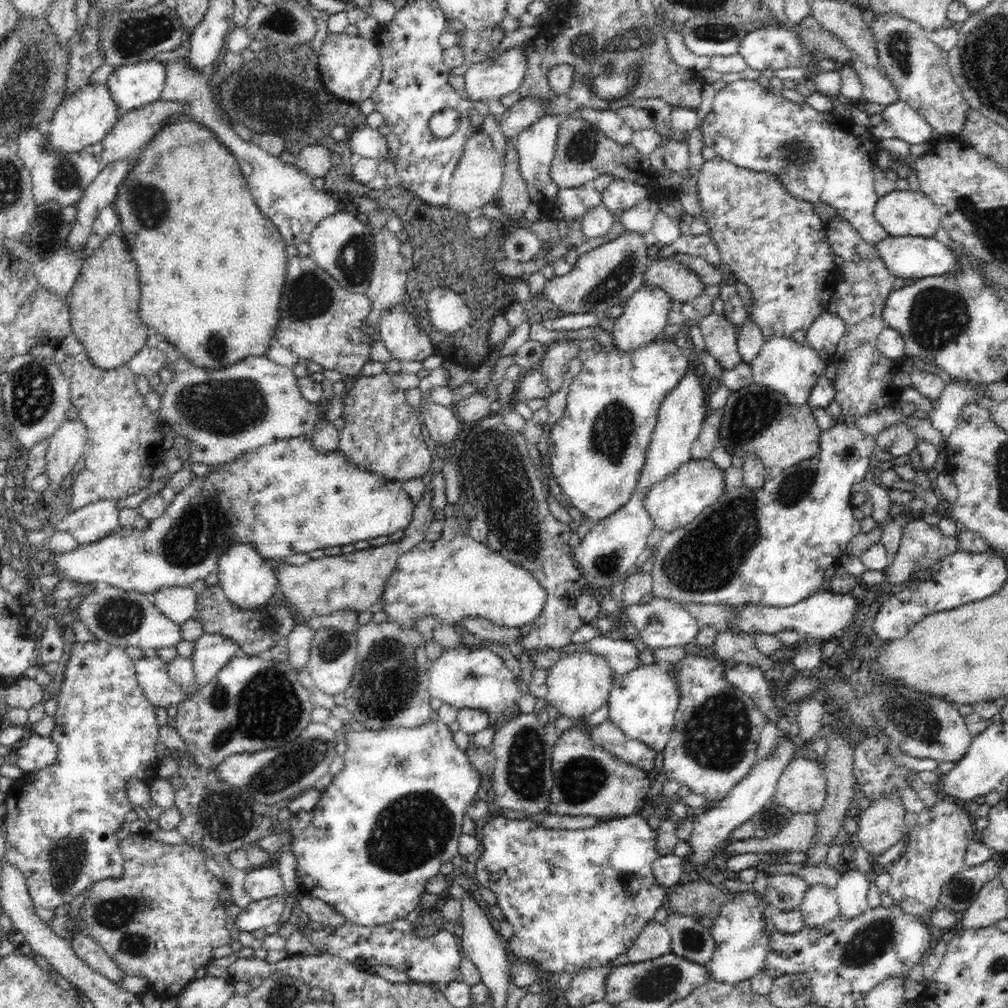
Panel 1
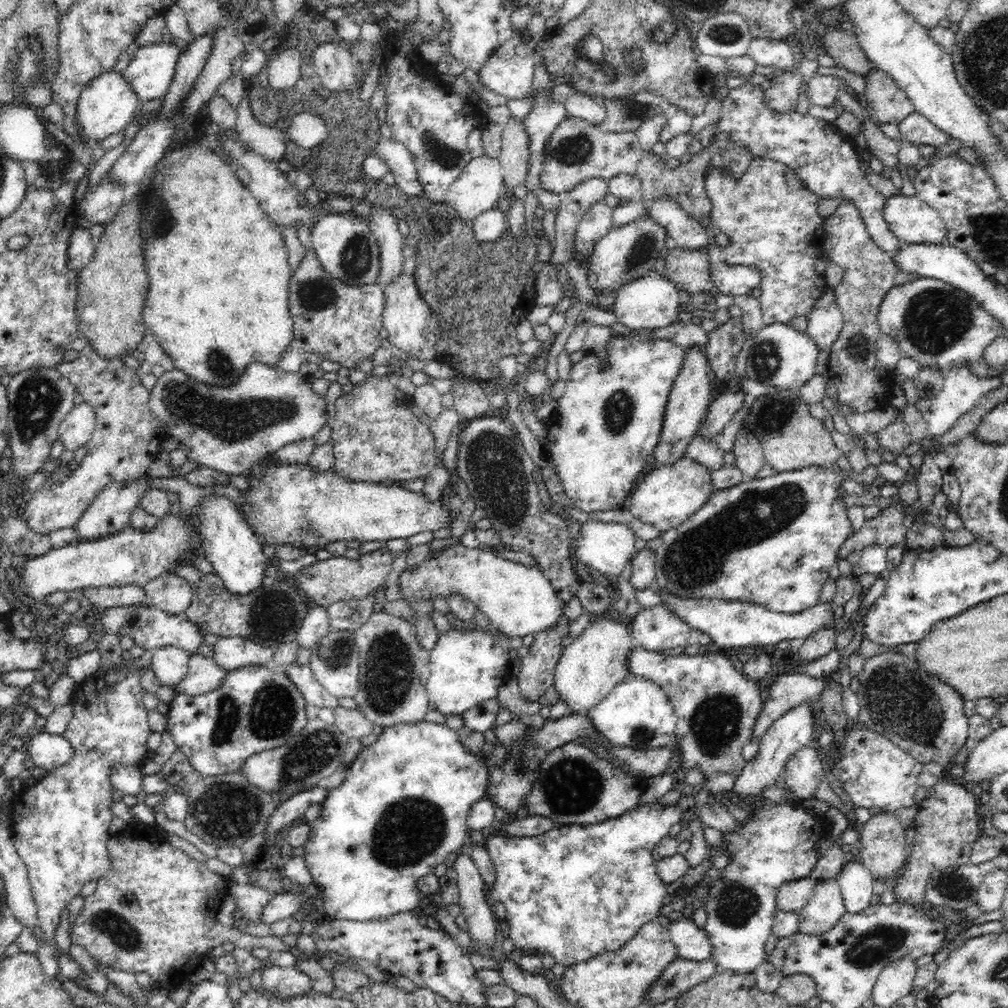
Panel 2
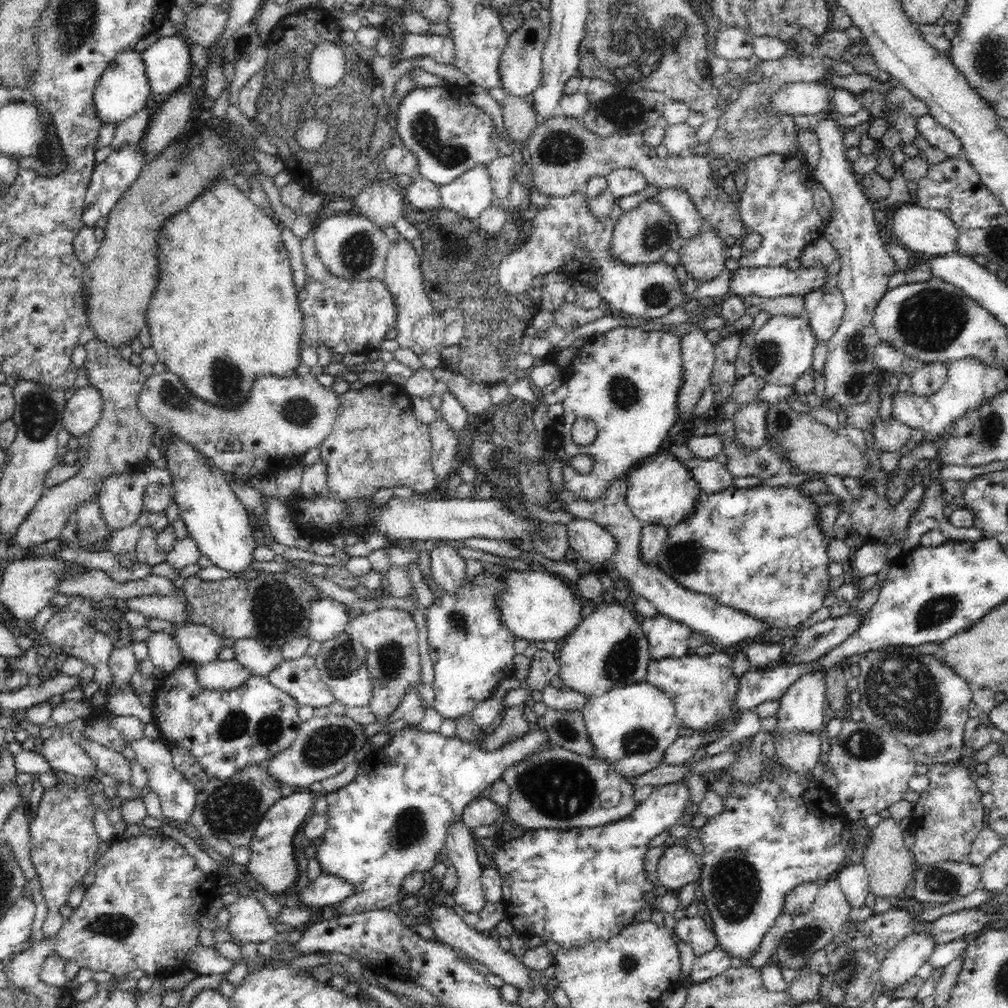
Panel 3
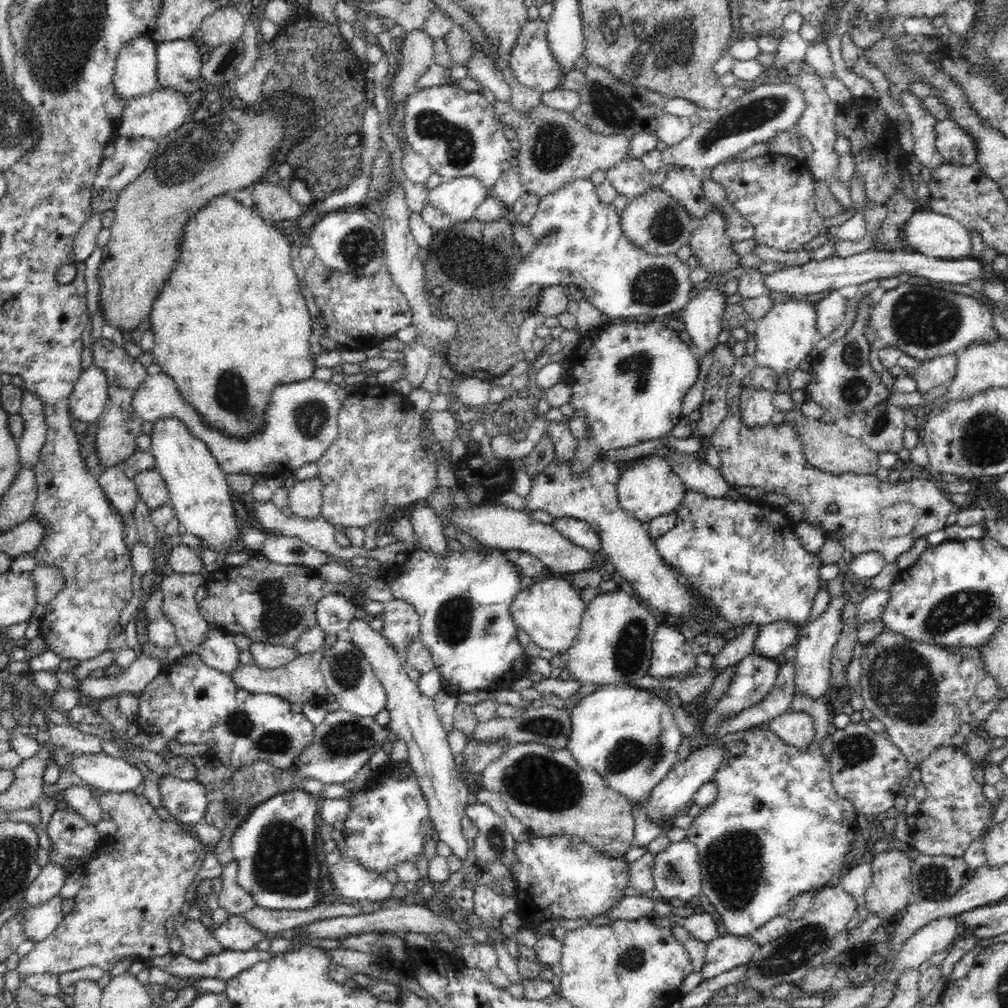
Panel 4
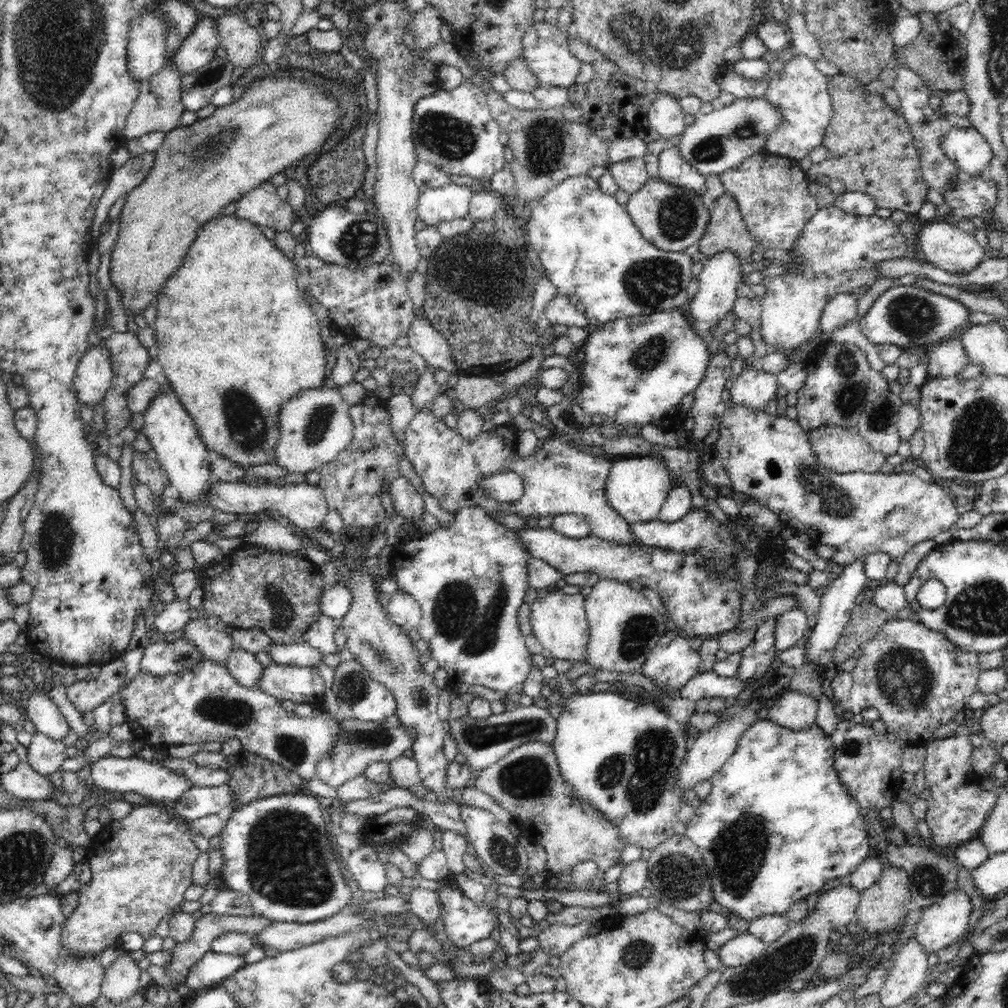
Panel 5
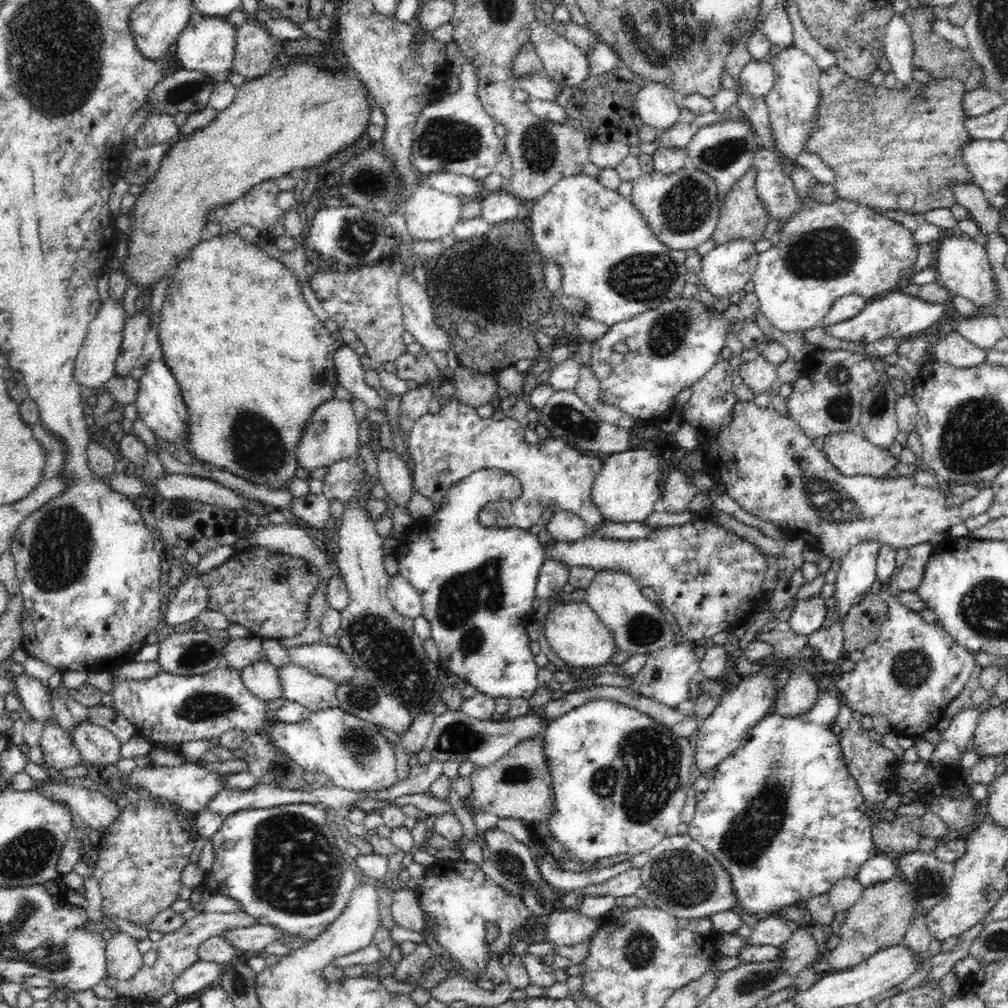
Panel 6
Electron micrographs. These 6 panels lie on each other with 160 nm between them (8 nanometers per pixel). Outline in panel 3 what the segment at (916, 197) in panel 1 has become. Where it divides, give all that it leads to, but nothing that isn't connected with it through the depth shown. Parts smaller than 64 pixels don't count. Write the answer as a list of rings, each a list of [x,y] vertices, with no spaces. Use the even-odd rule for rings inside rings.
[[[916,203],[899,204],[891,212],[890,229],[894,240],[910,250],[913,255],[938,256],[958,250],[958,229],[952,219],[939,210],[927,209]]]

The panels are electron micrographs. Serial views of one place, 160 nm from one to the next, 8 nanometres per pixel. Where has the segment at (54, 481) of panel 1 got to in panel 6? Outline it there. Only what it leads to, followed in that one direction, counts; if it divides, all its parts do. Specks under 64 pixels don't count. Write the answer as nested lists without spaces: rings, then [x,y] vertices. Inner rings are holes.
[[[108,298],[102,302],[98,315],[90,322],[86,341],[82,344],[82,349],[75,361],[73,376],[82,388],[102,391],[104,384],[114,376],[116,360],[119,358],[120,345],[124,338],[123,329],[126,320],[122,301]]]

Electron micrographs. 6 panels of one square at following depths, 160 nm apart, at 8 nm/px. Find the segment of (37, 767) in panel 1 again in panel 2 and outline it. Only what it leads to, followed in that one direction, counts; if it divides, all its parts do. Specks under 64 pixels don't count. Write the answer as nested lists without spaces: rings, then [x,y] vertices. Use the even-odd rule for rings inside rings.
[[[45,730],[34,735],[26,748],[26,755],[30,757],[34,767],[46,771],[61,768],[74,754],[70,742],[61,734],[50,734]]]

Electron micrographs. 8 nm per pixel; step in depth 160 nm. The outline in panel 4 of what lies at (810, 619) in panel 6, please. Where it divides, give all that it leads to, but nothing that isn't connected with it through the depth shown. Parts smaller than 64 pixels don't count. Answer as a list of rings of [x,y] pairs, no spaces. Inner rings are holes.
[[[781,620],[761,626],[754,639],[753,652],[764,658],[781,660],[784,650],[796,645],[797,627],[798,623]]]

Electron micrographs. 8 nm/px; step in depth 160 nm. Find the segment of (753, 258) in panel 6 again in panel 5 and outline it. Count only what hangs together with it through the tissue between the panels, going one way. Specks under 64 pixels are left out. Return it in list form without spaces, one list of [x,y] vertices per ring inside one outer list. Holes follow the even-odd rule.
[[[731,250],[718,252],[714,256],[708,256],[703,264],[702,272],[699,274],[699,290],[696,296],[689,300],[688,314],[694,321],[705,323],[714,328],[723,322],[733,311],[737,300],[739,282],[742,281],[740,266],[742,265],[738,255]]]

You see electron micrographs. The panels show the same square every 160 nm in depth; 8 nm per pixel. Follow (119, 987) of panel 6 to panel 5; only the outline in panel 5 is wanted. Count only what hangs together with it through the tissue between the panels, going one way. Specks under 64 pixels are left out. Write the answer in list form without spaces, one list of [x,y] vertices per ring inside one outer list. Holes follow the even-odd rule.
[[[204,914],[200,920],[196,920],[194,932],[188,941],[176,943],[174,950],[168,951],[172,960],[166,964],[164,973],[174,979],[176,984],[184,981],[190,967],[210,951],[212,942],[221,934],[230,931],[258,934],[272,924],[268,918],[258,914],[246,917]]]

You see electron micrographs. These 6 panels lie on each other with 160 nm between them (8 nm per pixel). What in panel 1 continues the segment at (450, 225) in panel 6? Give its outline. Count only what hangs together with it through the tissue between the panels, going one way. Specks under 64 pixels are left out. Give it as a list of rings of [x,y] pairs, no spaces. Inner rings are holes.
[[[482,130],[472,135],[472,138],[466,141],[464,148],[463,155],[452,173],[449,206],[473,216],[480,212],[484,204],[495,203],[497,193],[502,186],[505,168],[486,131]]]

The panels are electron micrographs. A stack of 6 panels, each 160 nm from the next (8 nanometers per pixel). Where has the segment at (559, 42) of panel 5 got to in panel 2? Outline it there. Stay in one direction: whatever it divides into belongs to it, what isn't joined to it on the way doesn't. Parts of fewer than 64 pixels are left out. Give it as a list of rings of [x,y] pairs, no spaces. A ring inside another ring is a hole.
[[[534,15],[526,28],[515,30],[512,36],[487,60],[480,69],[478,80],[481,87],[491,90],[494,96],[502,95],[506,100],[524,99],[531,97],[532,78],[535,62],[537,61],[538,43],[547,34],[546,18],[543,15]]]

